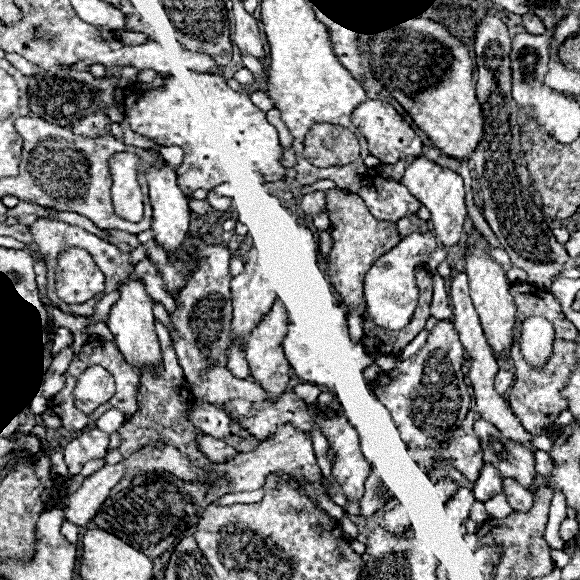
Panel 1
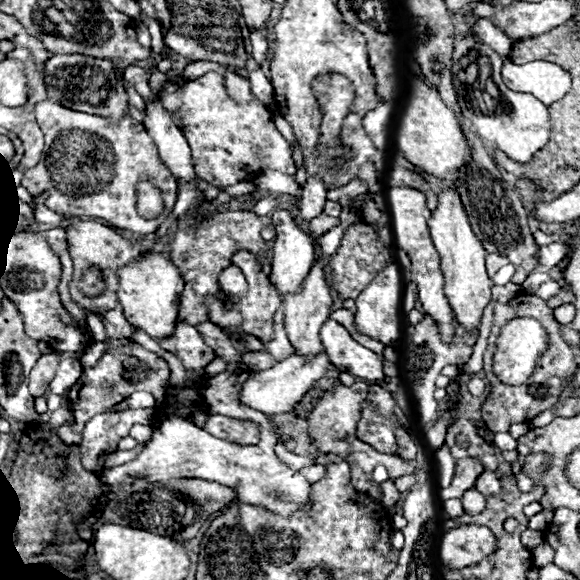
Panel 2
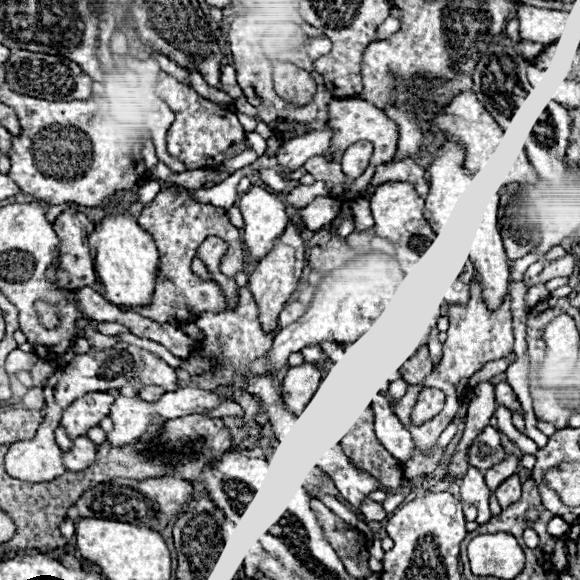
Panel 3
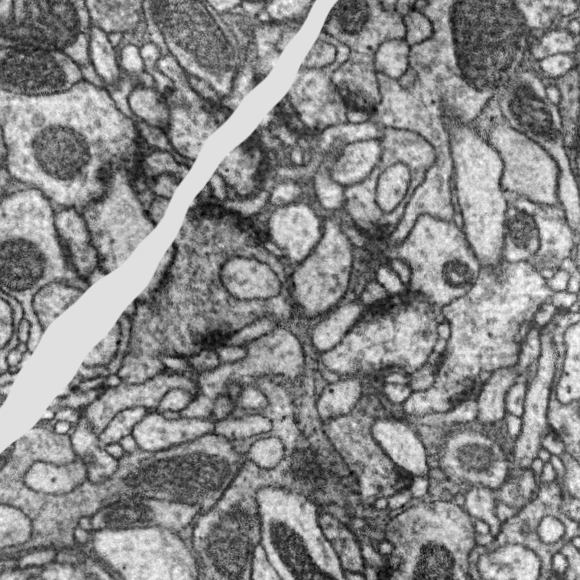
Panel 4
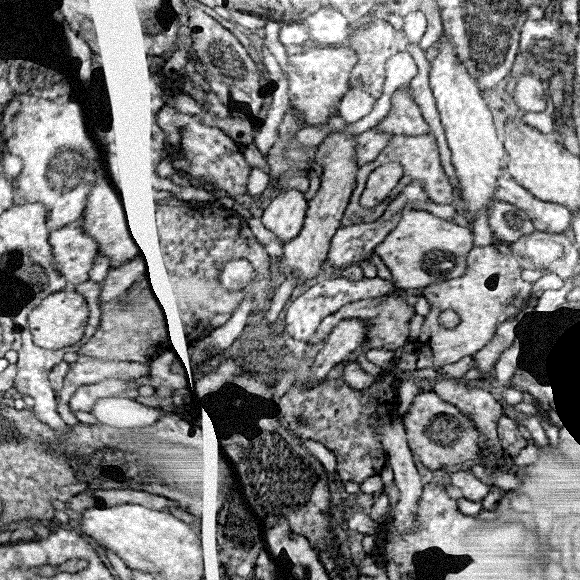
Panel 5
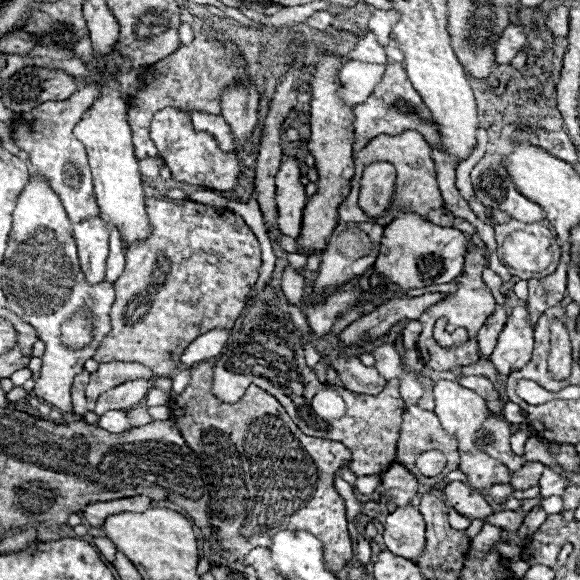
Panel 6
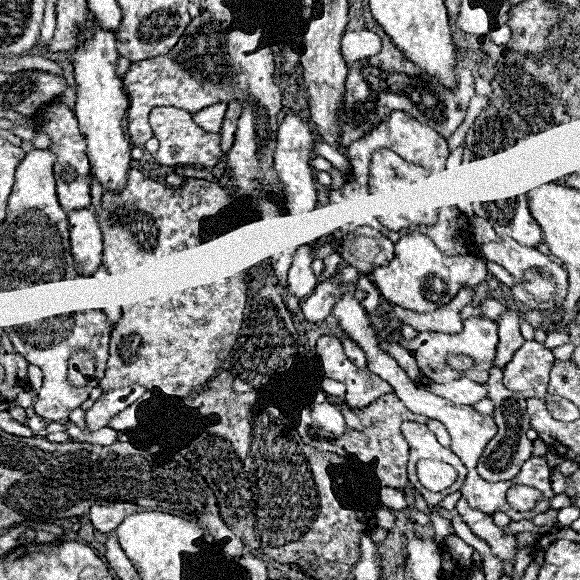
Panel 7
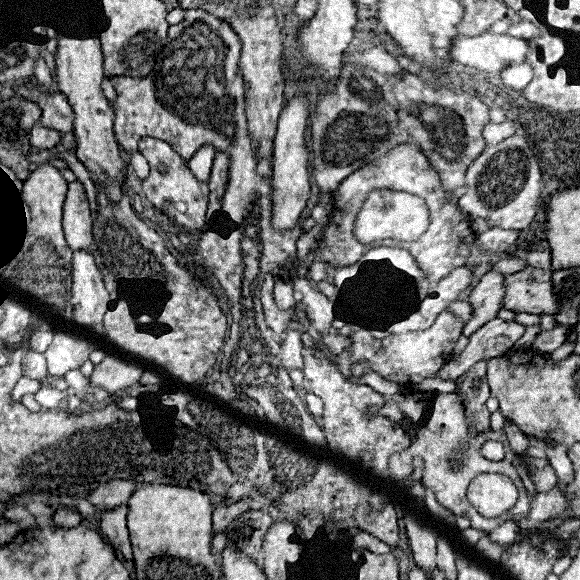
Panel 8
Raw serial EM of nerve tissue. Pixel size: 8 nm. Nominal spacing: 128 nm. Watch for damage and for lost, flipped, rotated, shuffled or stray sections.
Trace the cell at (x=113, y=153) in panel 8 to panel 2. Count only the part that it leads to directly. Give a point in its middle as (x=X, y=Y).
(x=150, y=288)

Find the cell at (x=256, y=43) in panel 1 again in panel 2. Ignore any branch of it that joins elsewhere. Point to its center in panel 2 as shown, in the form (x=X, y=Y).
(x=256, y=1)

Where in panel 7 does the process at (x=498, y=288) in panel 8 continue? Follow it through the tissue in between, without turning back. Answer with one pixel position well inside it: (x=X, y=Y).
(x=511, y=338)

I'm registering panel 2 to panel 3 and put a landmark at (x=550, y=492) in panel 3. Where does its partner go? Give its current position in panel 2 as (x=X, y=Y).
(x=529, y=481)

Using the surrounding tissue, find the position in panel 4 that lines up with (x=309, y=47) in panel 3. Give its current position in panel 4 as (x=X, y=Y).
(x=329, y=60)

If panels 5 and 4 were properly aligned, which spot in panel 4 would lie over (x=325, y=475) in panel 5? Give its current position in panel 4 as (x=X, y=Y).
(x=348, y=483)

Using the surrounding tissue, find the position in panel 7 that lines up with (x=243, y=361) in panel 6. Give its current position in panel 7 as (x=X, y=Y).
(x=249, y=369)

